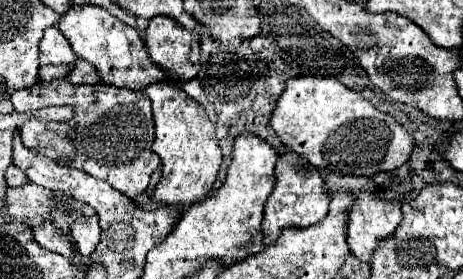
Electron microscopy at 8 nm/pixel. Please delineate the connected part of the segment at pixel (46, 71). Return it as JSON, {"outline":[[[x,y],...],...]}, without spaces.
{"outline":[[[41,66],[39,68],[39,80],[49,82],[57,78],[65,78],[73,66]]]}

